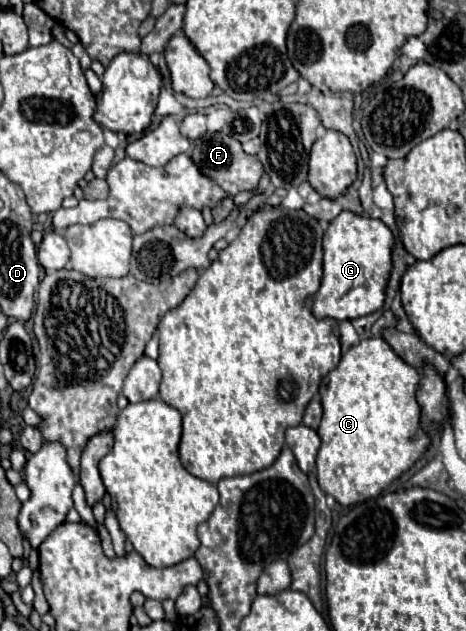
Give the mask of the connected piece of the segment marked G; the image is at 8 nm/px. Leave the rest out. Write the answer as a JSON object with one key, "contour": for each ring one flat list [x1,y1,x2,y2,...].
{"contour":[[341,212,323,238,323,280,313,302,315,318,353,320,379,310,385,302,385,288,393,268,393,234,375,218,355,212]]}

